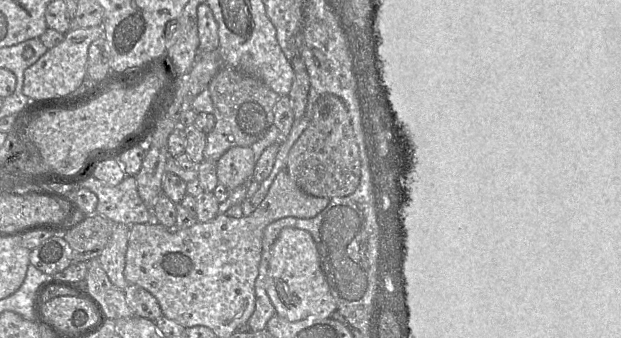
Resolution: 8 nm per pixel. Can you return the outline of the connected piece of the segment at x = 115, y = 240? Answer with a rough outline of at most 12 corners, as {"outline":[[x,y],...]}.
{"outline":[[114,224],[97,258],[112,284],[123,290],[129,231]]}

